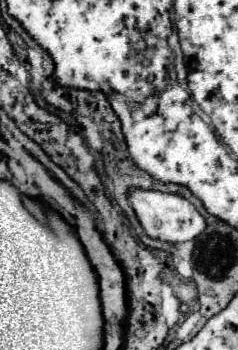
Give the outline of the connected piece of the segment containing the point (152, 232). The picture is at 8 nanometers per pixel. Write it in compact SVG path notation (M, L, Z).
M132 189L130 203L132 203L144 231L154 239L168 241L168 243L182 243L182 241L192 241L206 229L206 219L196 211L196 207L188 199L184 199L180 195Z

